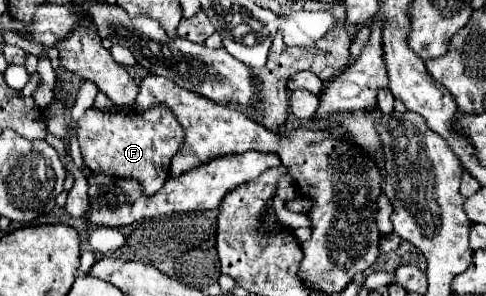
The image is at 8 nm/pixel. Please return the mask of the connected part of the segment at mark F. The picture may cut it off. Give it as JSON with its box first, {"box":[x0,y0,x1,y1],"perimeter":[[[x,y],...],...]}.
{"box":[77,105,185,197],"perimeter":[[[155,105],[143,113],[103,113],[91,107],[77,121],[77,139],[85,165],[93,173],[137,179],[141,183],[143,195],[149,197],[155,195],[167,181],[171,159],[183,147],[185,133],[175,113],[171,113],[171,109],[165,109],[163,105]]]}

